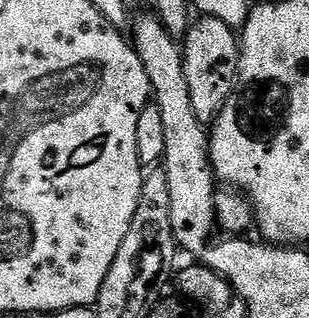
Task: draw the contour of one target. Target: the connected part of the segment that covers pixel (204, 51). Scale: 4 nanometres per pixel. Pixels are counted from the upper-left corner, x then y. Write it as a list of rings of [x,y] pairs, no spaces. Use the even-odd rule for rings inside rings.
[[[206,17],[196,18],[181,40],[183,68],[189,85],[189,98],[193,100],[193,109],[197,113],[197,117],[205,125],[214,124],[215,118],[221,113],[221,109],[231,98],[237,86],[239,78],[239,41],[240,36],[237,34],[236,28],[225,25],[225,21],[220,19],[208,19]]]

